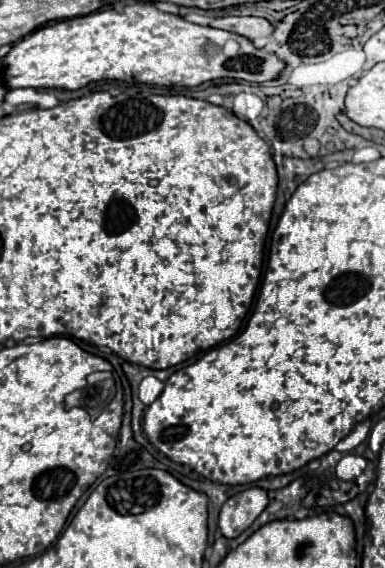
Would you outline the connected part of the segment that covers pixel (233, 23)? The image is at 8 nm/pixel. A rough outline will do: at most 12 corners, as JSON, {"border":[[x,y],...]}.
{"border":[[217,17],[209,25],[247,39],[269,37],[263,17]]}

